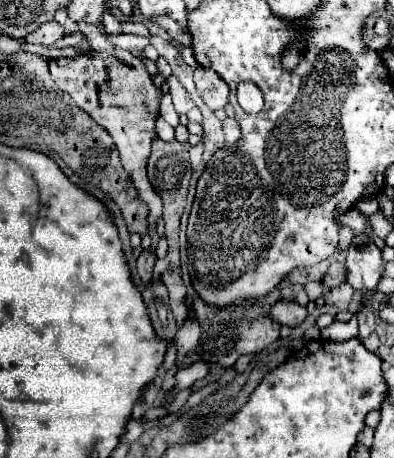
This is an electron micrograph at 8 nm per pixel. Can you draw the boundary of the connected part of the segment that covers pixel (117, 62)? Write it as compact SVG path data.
M116 49L114 53L90 51L76 57L52 59L50 73L56 85L70 93L72 101L110 133L114 145L118 147L120 163L138 189L138 199L148 207L148 229L156 227L158 219L162 217L162 201L146 177L146 161L150 155L150 143L156 137L154 121L158 119L158 105L162 95L150 73L144 69L142 61L130 51L122 49Z

